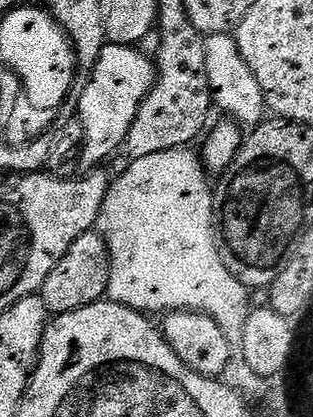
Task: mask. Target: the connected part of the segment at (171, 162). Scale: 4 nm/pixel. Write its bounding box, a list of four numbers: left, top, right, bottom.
[96,147,251,341]

